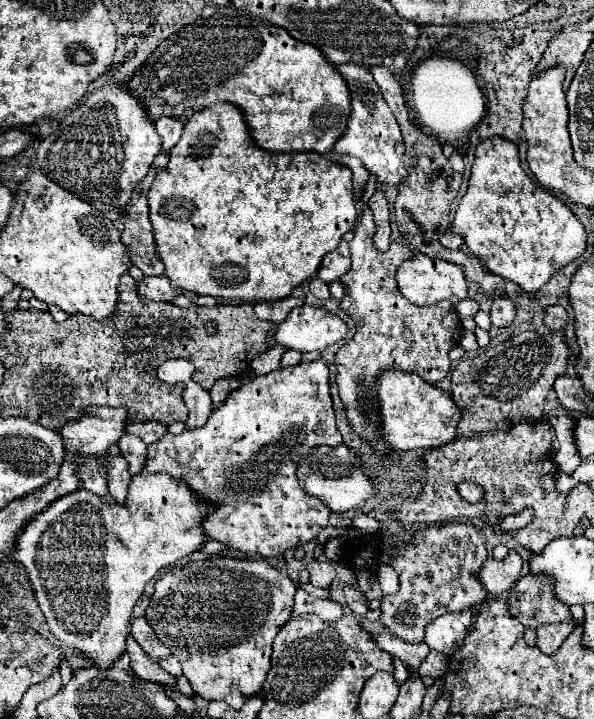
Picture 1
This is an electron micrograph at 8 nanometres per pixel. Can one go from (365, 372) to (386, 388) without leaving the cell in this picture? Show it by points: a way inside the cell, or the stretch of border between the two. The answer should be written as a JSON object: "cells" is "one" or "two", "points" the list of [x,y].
{"cells":"two","points":[[380,427],[378,397],[376,396],[376,385],[374,384],[378,372],[383,369],[397,368],[409,373],[419,374],[419,377],[425,381]]}

